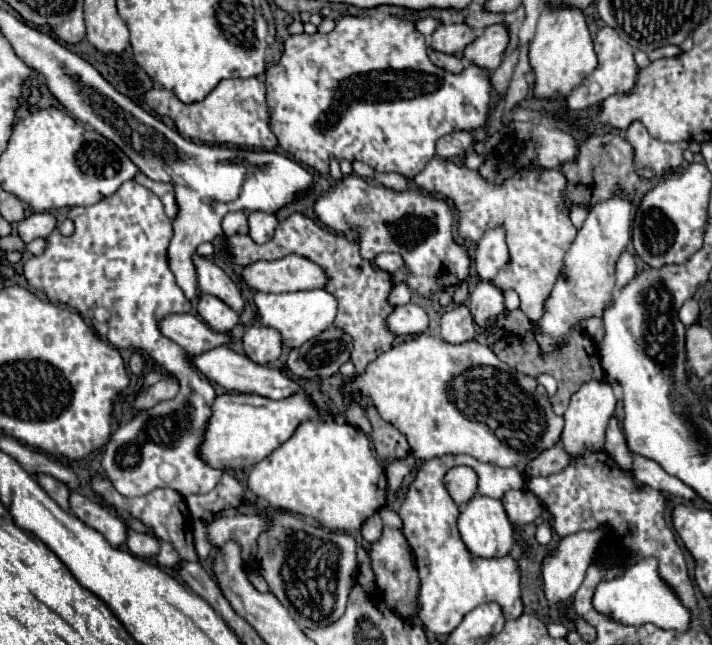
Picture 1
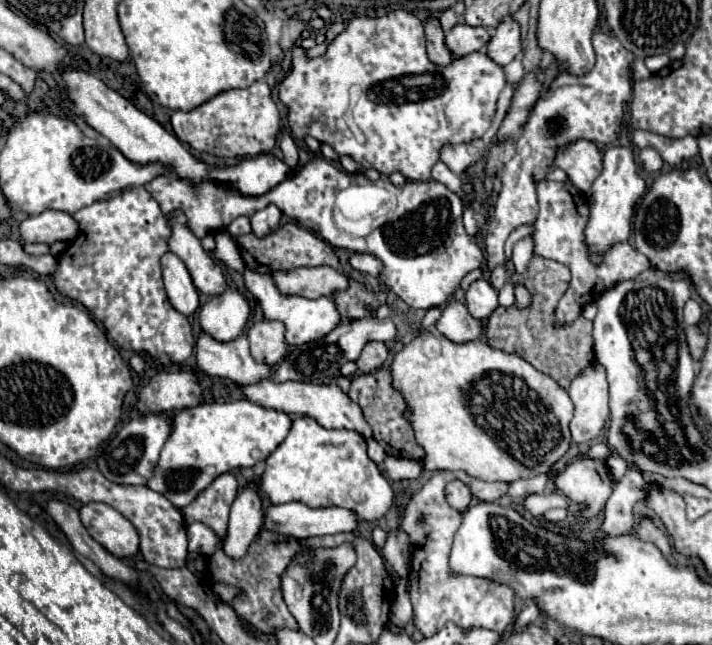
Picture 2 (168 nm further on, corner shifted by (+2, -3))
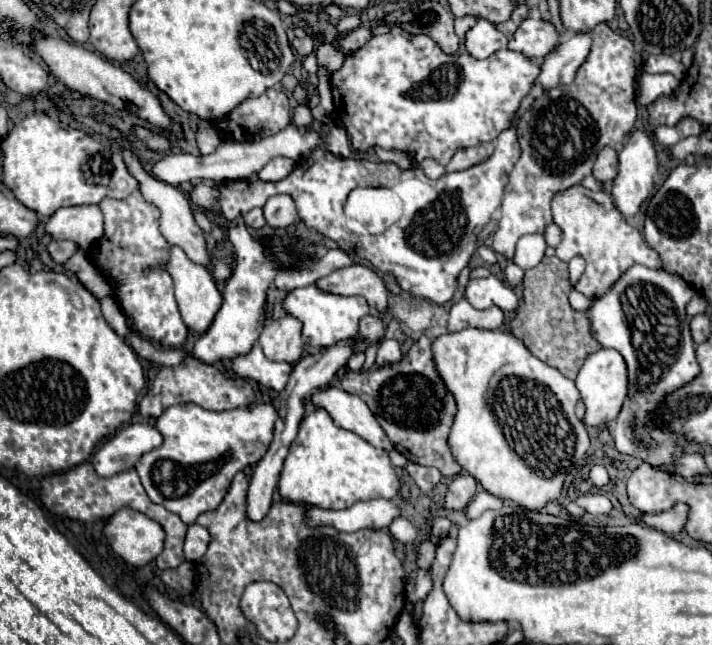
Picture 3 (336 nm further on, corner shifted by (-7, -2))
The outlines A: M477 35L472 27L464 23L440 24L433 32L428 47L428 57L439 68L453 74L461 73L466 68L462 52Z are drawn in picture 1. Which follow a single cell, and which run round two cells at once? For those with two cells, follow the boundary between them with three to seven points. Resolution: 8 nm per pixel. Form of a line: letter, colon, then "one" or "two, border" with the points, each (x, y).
A: two, border (428, 47), (444, 52), (460, 56)

